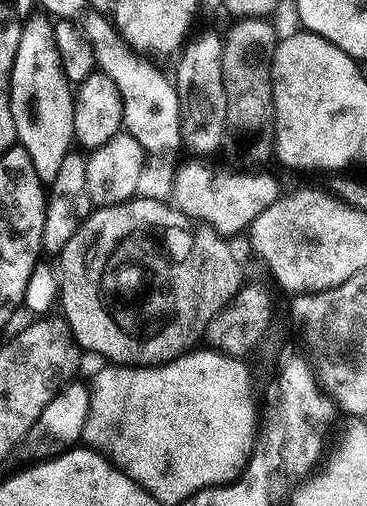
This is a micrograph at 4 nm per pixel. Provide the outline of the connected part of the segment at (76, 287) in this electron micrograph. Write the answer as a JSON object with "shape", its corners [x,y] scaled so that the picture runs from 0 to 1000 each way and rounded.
{"shape":[[[362,389],[338,401],[267,409],[229,431],[229,441],[210,453],[191,482],[193,494],[207,494],[185,512],[185,538],[169,543],[185,561],[166,565],[158,575],[158,607],[169,626],[185,636],[191,658],[207,670],[207,684],[221,696],[253,694],[275,702],[283,713],[332,725],[436,725],[447,717],[474,713],[488,702],[507,702],[537,684],[534,678],[559,668],[572,634],[632,593],[659,565],[654,551],[654,520],[638,498],[621,490],[624,474],[594,462],[580,449],[561,441],[540,441],[490,419],[490,411],[466,399],[444,401],[436,393],[381,393]]]}

